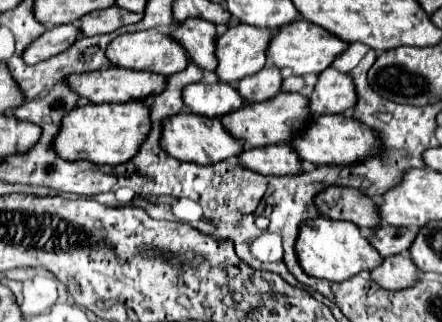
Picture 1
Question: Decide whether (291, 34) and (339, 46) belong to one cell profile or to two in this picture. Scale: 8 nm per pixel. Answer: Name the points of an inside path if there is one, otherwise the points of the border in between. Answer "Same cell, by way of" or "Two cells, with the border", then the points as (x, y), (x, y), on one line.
Same cell, by way of (315, 45)

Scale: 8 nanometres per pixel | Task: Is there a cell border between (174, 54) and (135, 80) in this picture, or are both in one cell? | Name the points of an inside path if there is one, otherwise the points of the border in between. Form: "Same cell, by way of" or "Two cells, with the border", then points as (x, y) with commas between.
Two cells, with the border (115, 66), (123, 67), (124, 69), (133, 69), (136, 71), (151, 71), (152, 73), (165, 75), (167, 78)

